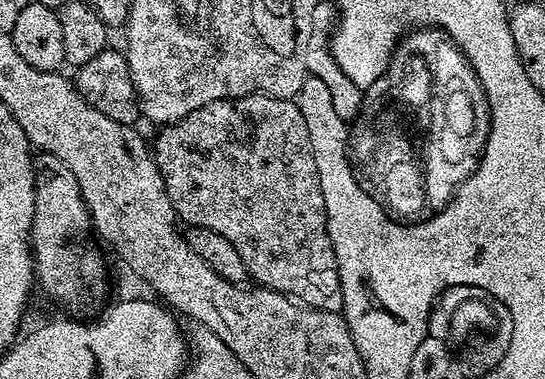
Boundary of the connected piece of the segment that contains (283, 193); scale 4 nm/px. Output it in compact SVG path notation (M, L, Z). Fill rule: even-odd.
M256 94L254 96L242 96L236 100L209 102L209 106L201 106L201 110L193 110L177 122L162 125L153 140L153 155L155 164L161 170L161 178L165 182L169 202L173 206L176 217L184 225L192 228L204 228L205 230L217 230L217 234L229 238L229 242L233 242L233 246L237 249L237 254L241 254L241 262L245 262L248 277L256 285L271 288L275 292L289 296L300 305L309 308L320 308L322 312L342 313L341 278L339 277L339 267L333 250L333 242L329 238L329 230L327 229L325 198L321 194L317 162L313 158L313 146L309 142L309 126L295 100L282 100L281 98Z

